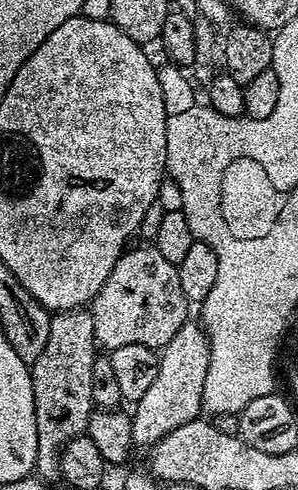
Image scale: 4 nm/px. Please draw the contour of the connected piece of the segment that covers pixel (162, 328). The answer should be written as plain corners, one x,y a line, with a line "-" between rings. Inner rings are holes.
152,245
142,246
146,247
138,247
135,251
127,249
122,252
112,273
108,273
108,281
104,281
100,293
96,293
96,297
88,307
94,326
95,344
107,352
120,349
120,345
164,348
168,345
168,341
172,341
172,337
176,337
176,333
180,333
182,326
188,322
188,315
186,315
188,304
184,297
184,289
180,289
177,266
164,261
164,257
160,257
160,253

